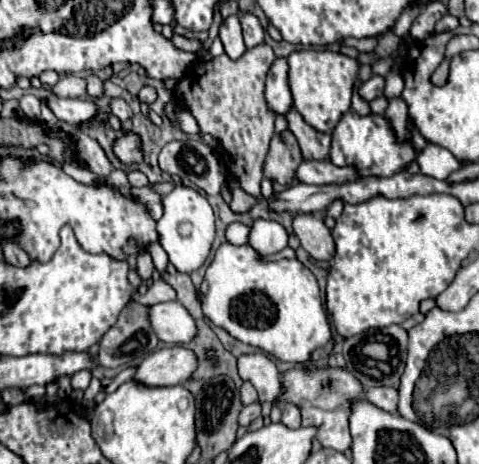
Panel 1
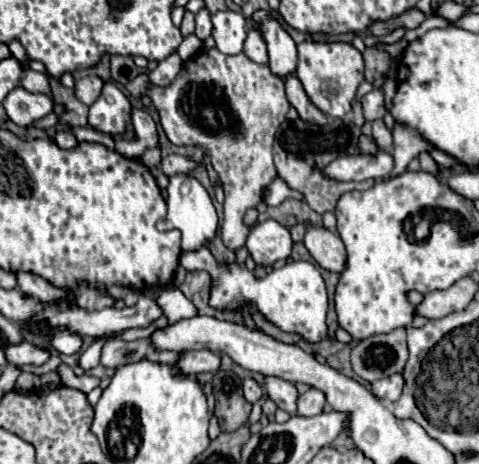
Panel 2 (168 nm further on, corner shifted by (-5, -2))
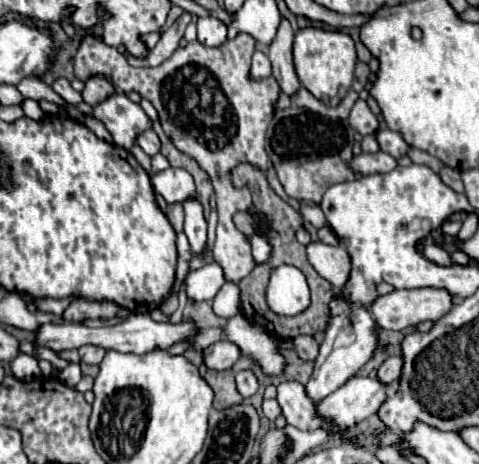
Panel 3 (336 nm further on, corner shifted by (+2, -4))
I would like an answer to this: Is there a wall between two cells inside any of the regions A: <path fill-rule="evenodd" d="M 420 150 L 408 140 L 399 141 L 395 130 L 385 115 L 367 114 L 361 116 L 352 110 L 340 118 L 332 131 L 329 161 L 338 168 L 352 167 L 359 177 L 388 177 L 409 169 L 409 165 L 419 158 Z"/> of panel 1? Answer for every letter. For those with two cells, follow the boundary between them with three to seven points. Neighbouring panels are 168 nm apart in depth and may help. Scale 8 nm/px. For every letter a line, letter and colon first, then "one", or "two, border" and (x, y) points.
A: one

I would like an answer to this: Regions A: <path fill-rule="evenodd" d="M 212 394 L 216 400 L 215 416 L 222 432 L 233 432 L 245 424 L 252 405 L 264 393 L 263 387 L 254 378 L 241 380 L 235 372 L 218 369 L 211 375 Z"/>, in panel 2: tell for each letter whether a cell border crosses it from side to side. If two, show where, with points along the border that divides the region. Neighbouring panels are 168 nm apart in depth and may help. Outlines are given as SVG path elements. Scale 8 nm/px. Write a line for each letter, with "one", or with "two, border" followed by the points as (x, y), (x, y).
A: two, border (243, 380), (242, 394), (252, 404)

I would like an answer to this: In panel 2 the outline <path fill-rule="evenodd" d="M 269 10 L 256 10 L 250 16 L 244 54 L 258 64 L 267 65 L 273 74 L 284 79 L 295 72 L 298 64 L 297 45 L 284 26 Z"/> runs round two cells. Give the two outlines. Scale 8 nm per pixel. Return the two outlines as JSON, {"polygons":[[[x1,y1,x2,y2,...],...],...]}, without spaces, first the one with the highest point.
{"polygons":[[[256,10,250,16,252,24,249,23,249,27,255,28,266,43,269,56,267,66,273,74,284,79,295,72,298,64,297,45,284,26,270,13,269,10]],[[255,28,248,29,243,51,249,60,257,62,258,64,267,65,269,62,266,43,264,42,262,35,260,35]]]}

